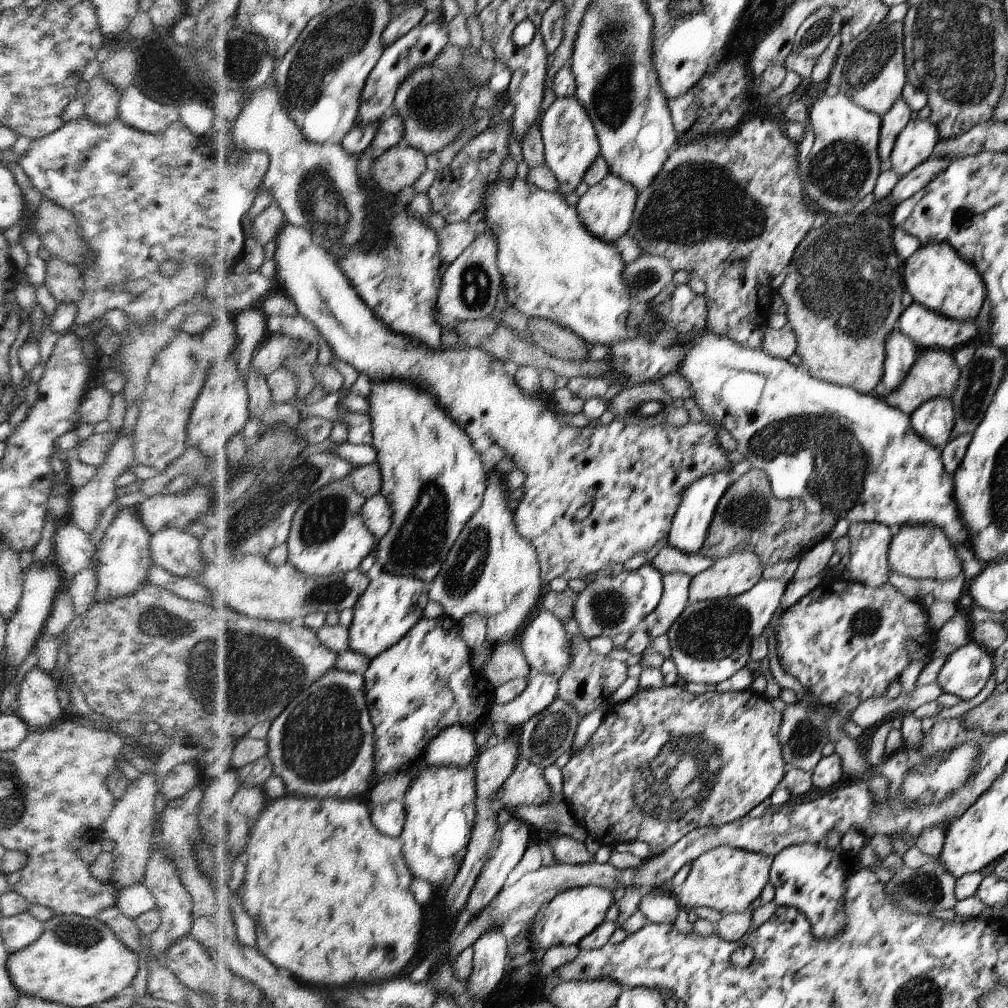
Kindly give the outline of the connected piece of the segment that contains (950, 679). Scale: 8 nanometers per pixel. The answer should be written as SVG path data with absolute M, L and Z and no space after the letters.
M974 640L955 650L942 665L936 683L943 693L970 700L988 684L994 668L990 655Z

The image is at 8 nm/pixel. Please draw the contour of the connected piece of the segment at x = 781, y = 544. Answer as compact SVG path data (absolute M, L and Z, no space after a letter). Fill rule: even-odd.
M751 468L742 477L733 480L718 501L714 514L707 540L699 553L716 560L735 552L752 551L759 555L765 567L801 557L828 537L838 520L832 513L811 513L802 499L776 498L768 474L757 468ZM730 530L734 530L732 534L736 536L736 540L740 538L744 542L722 544L723 535L729 536Z

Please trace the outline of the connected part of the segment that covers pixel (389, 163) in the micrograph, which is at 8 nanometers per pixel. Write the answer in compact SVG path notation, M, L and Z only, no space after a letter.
M400 144L387 150L376 160L372 177L383 192L393 197L415 184L428 170L428 155L410 144Z

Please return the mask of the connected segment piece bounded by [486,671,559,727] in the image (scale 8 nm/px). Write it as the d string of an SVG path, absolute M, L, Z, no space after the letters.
M531 671L528 678L526 688L513 701L492 704L486 715L493 723L502 721L520 727L556 700L559 680L555 676Z

